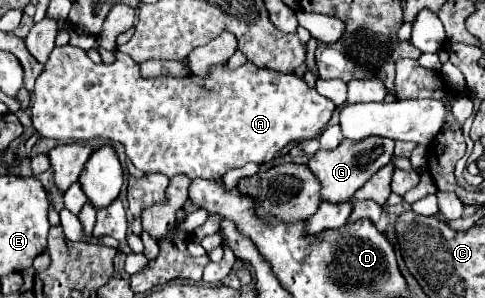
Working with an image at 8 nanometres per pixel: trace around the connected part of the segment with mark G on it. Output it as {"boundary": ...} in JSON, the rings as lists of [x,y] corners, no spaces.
{"boundary":[[[365,137],[361,141],[345,139],[333,151],[317,151],[307,165],[321,181],[323,201],[345,201],[353,197],[359,185],[363,185],[373,173],[377,173],[383,165],[387,165],[393,159],[393,147],[395,147],[395,141],[387,137]]]}

